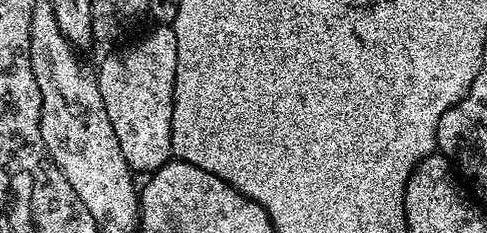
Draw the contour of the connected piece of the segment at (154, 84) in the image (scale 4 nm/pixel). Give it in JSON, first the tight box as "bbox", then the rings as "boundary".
{"bbox":[96,26,176,174],"boundary":[[[154,26],[151,27],[151,32],[147,34],[147,36],[142,36],[139,38],[135,44],[126,44],[123,43],[121,46],[123,48],[118,48],[115,52],[110,52],[106,57],[102,60],[102,65],[96,69],[96,75],[98,77],[98,89],[100,90],[100,98],[104,98],[104,110],[108,110],[108,122],[112,122],[112,130],[116,130],[116,142],[120,142],[120,151],[124,154],[124,162],[128,162],[128,166],[130,167],[131,172],[135,174],[149,174],[151,172],[155,172],[156,170],[160,170],[168,161],[172,159],[172,153],[170,151],[170,147],[172,146],[172,106],[174,105],[174,87],[176,86],[176,34],[174,33],[173,27],[170,26]]]}

